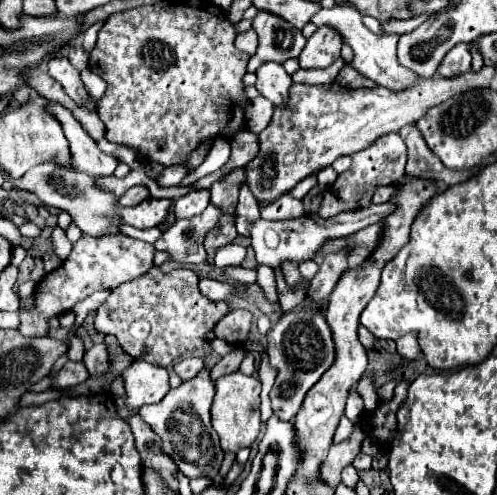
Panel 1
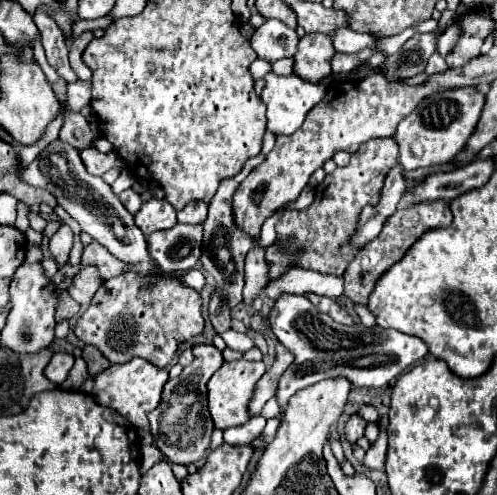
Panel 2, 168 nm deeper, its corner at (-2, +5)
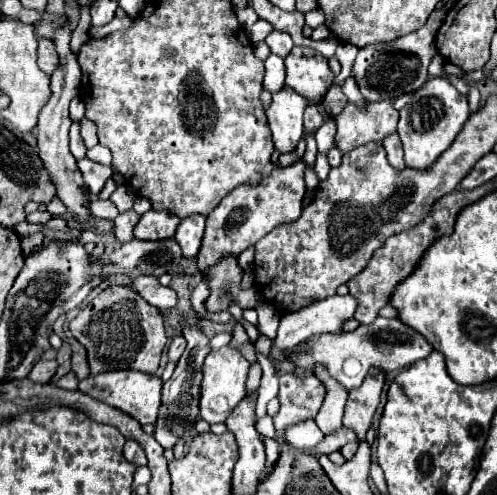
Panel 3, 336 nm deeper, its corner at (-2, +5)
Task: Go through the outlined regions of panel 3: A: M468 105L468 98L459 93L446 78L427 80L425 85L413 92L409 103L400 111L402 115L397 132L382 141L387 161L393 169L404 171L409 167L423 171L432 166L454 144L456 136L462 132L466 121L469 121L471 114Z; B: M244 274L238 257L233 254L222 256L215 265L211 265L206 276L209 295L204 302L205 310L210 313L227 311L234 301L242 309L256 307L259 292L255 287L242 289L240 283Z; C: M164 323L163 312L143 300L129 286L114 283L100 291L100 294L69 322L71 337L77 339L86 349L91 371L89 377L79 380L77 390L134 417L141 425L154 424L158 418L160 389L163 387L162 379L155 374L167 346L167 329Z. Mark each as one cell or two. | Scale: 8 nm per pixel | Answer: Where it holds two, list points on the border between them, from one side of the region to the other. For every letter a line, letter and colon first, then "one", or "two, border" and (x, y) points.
A: two, border (397, 132), (402, 145), (403, 161), (407, 166)
B: one
C: two, border (90, 374), (126, 367), (154, 374)

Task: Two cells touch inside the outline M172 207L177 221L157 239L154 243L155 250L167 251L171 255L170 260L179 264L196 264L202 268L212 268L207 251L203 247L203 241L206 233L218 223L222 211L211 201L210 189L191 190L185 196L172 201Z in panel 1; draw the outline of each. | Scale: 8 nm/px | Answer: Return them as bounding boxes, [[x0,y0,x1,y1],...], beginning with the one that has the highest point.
[[172,189,211,219],[154,201,222,268]]

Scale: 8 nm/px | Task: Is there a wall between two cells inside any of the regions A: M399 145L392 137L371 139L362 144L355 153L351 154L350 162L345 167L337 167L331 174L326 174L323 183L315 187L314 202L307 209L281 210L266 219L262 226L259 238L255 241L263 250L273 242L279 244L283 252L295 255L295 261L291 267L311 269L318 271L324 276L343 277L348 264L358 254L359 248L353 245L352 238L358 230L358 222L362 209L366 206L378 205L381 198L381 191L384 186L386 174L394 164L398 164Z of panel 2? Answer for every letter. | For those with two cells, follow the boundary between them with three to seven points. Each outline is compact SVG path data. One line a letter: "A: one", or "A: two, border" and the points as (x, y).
A: two, border (283, 210), (274, 225), (275, 241)

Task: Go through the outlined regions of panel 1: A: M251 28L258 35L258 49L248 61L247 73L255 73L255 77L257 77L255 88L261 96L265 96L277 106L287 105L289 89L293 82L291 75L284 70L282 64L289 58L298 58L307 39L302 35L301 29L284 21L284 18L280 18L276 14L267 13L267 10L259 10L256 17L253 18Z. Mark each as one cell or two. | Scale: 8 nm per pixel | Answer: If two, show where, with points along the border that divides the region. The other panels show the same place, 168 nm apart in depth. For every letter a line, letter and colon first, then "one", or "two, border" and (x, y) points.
A: two, border (281, 64), (277, 61), (265, 61), (255, 70), (255, 73)

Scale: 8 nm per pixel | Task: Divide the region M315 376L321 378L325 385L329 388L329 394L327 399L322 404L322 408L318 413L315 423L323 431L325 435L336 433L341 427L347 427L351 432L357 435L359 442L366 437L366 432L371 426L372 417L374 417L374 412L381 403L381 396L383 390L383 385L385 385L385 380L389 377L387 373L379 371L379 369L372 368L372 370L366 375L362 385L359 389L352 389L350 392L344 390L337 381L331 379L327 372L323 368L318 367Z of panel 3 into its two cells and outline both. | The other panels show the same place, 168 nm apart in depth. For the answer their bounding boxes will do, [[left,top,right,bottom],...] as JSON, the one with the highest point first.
[[315,367,348,435],[343,368,388,442]]

